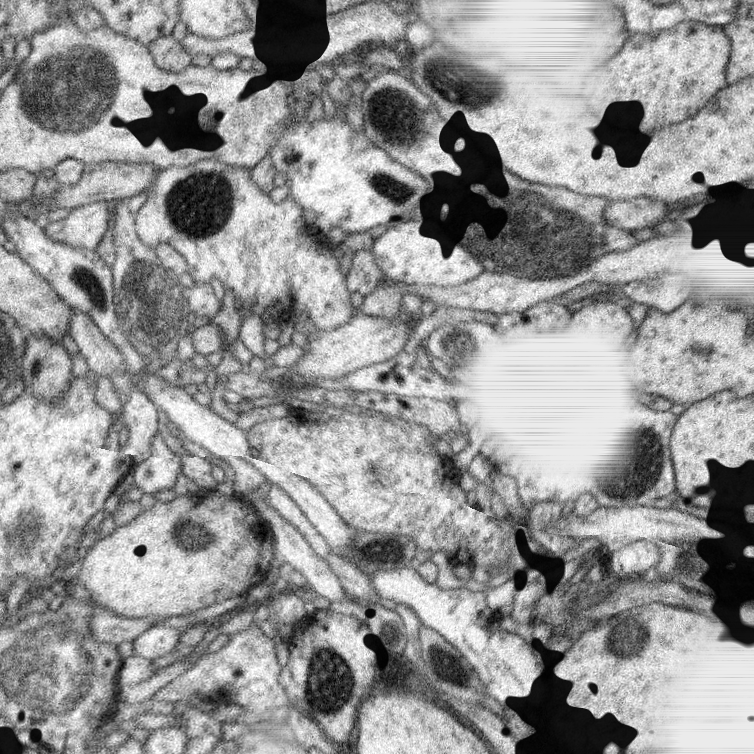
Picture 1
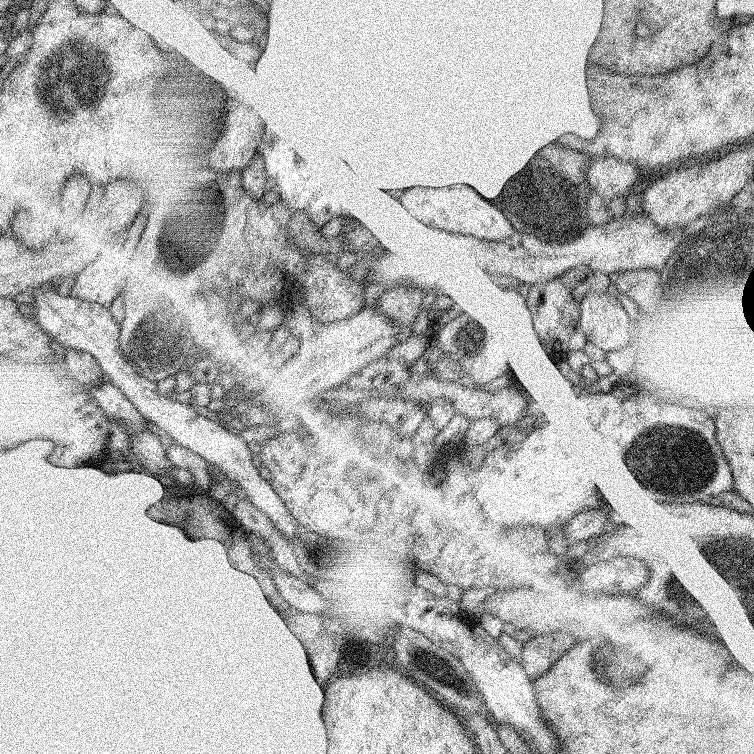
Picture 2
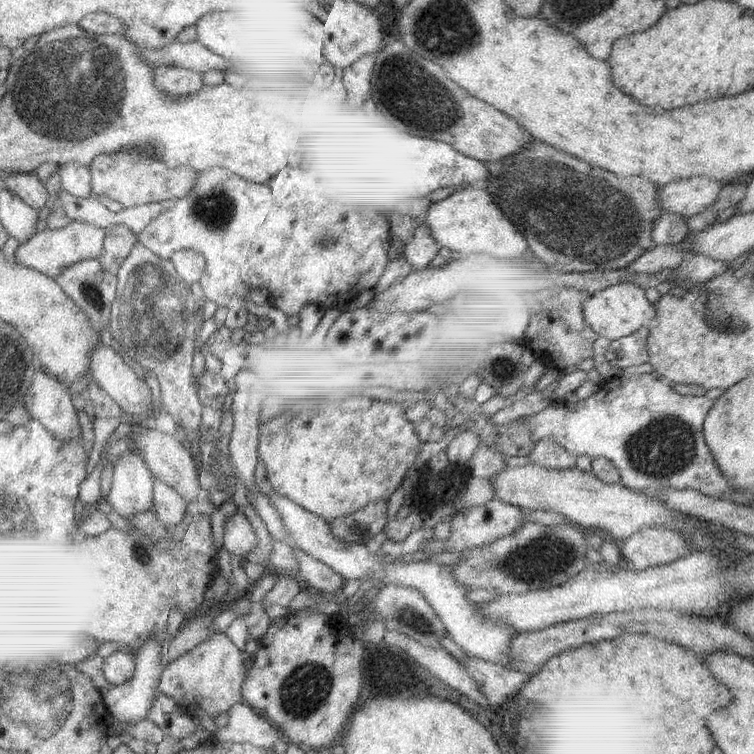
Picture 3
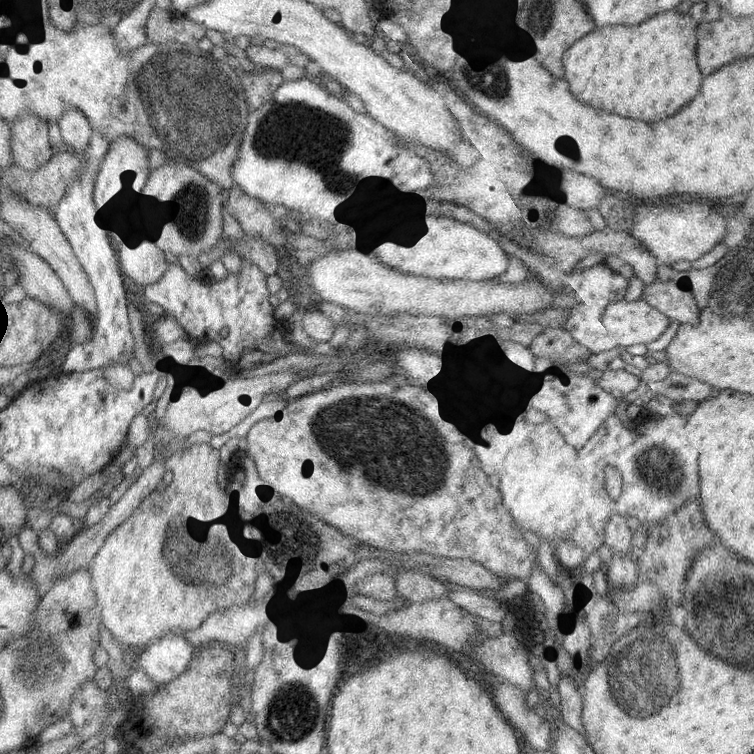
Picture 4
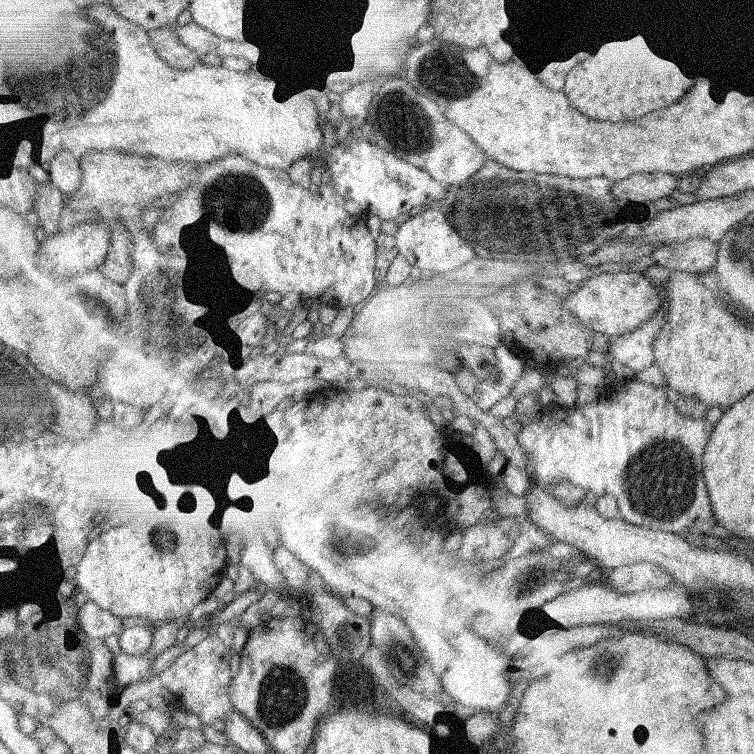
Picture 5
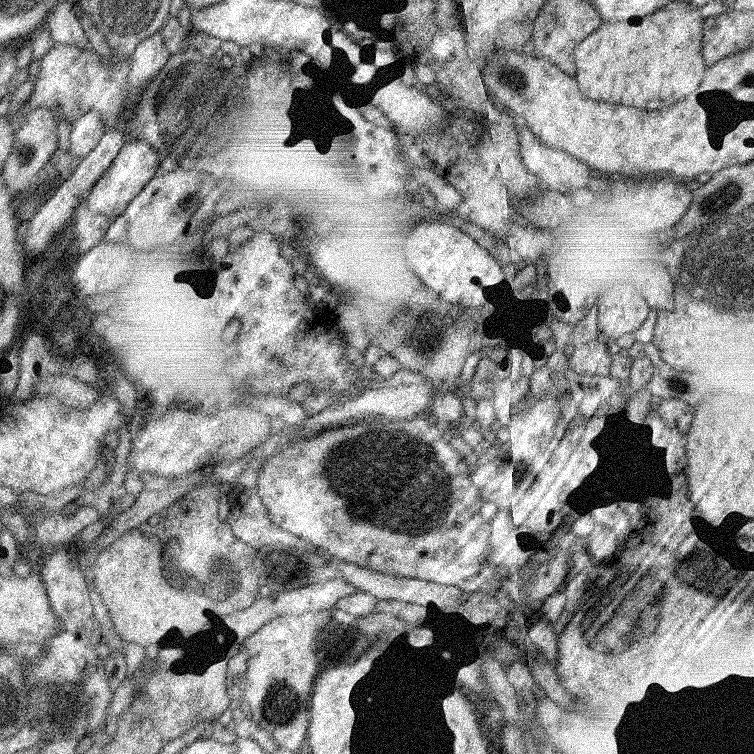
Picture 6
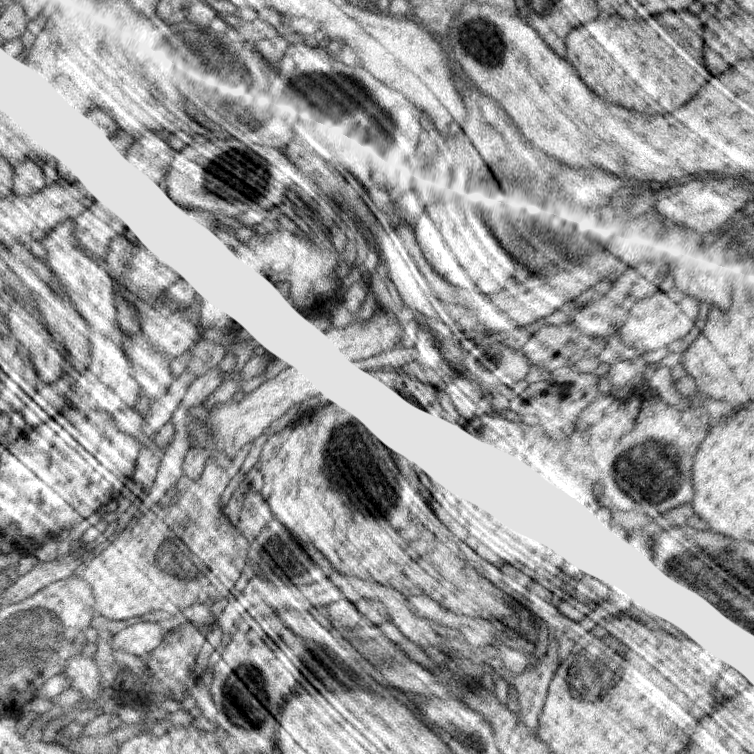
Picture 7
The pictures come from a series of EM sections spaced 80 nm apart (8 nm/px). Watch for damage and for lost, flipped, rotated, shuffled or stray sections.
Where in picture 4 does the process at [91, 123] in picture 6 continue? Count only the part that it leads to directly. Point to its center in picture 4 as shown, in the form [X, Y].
[75, 129]

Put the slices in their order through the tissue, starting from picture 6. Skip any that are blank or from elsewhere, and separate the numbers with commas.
6, 4, 7, 2, 1, 5, 3

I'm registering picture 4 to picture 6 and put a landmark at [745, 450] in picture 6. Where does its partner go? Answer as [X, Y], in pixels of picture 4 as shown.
[737, 439]

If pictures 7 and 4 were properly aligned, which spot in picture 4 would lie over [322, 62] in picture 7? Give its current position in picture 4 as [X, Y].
[315, 97]

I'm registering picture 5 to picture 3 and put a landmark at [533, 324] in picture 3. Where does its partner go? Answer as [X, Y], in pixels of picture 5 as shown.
[499, 325]

